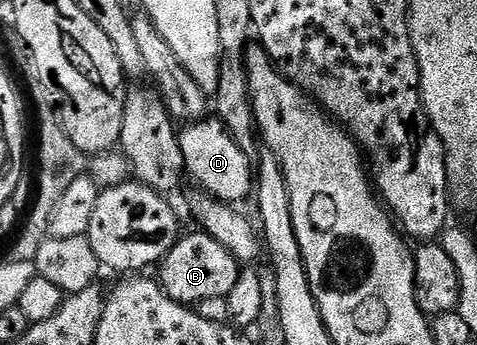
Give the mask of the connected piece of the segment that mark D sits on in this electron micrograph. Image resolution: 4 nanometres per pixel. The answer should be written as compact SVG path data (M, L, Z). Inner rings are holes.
M203 119L187 124L186 130L178 133L180 151L184 155L186 173L194 176L194 181L203 193L211 193L216 199L239 203L251 196L256 185L256 173L251 158L233 141L232 135L218 119Z

